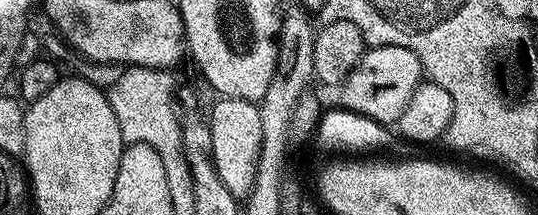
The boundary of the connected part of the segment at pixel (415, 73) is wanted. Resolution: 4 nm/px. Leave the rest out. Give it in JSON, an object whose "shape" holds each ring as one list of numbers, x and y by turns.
{"shape":[[376,45,367,48,362,62,354,69,352,75,342,82,341,104,345,108,370,119,379,121,382,125,393,126,404,115,404,107,408,107,408,99,423,84,424,74,420,59,408,47,395,45]]}

